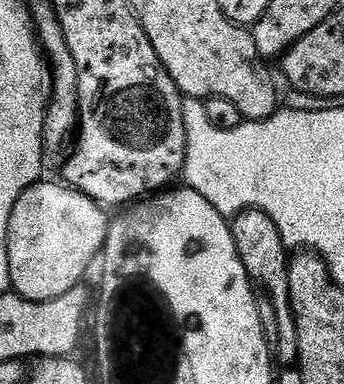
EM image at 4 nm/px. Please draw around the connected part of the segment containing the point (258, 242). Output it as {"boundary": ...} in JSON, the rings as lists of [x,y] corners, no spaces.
{"boundary":[[[251,207],[249,211],[241,211],[231,220],[230,226],[234,245],[238,249],[238,257],[246,269],[248,278],[272,302],[274,313],[278,313],[278,345],[274,349],[275,358],[279,362],[281,359],[281,364],[284,365],[295,364],[300,357],[298,329],[290,301],[290,273],[288,272],[290,251],[282,241],[282,233],[278,233],[278,225],[270,221],[267,213],[259,211],[257,207]]]}

